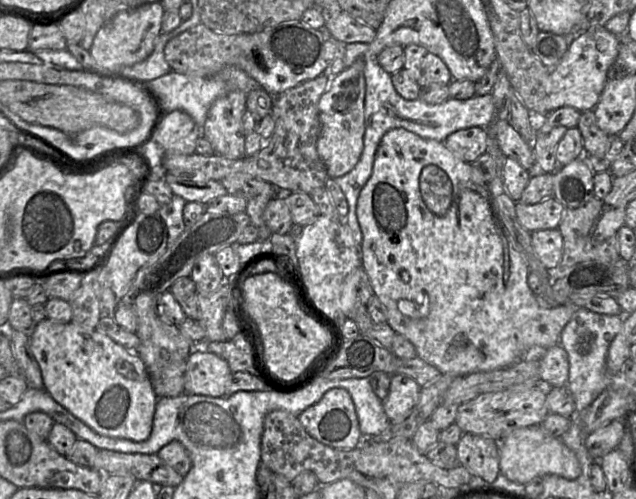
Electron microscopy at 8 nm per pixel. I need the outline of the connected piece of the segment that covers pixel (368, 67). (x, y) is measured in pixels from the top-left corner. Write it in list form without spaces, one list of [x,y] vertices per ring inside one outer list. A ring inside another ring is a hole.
[[[377,58],[367,59],[364,68],[366,83],[364,102],[364,147],[359,161],[347,174],[334,178],[342,189],[348,202],[348,215],[346,225],[351,230],[354,241],[360,247],[362,232],[356,215],[356,206],[360,191],[369,180],[376,151],[385,133],[395,128],[404,128],[418,136],[444,142],[451,133],[470,127],[487,128],[494,119],[494,100],[492,94],[483,96],[474,95],[467,100],[447,99],[440,104],[427,104],[422,100],[406,100],[401,97],[394,88],[391,75],[378,63]]]

